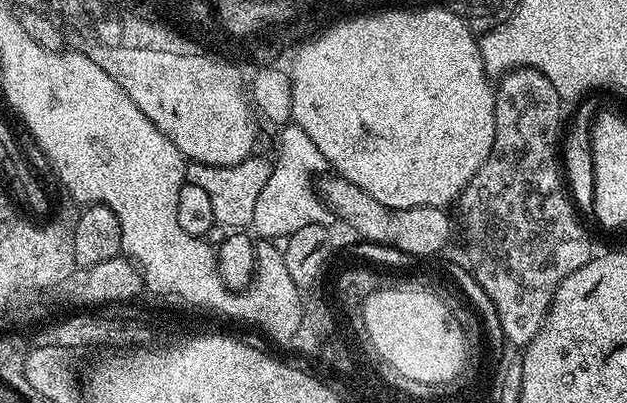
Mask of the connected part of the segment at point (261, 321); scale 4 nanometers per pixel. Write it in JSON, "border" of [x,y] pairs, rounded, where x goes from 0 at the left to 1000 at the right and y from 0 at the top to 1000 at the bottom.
{"border":[[[458,310],[447,325],[451,328],[445,335],[445,387],[437,387],[429,449],[423,449],[423,469],[416,469],[410,486],[410,511],[404,519],[404,548],[399,558],[399,571],[413,593],[419,591],[419,600],[408,610],[405,692],[392,720],[381,725],[388,742],[368,742],[375,797],[383,804],[408,801],[432,846],[458,841],[458,831],[470,821],[470,801],[480,799],[470,717],[464,710],[464,692],[458,690],[458,672],[453,672],[445,633],[432,618],[431,593],[456,583],[461,573],[474,578],[474,568],[486,568],[486,558],[520,556],[525,543],[522,511],[509,491],[502,457],[506,437],[523,422],[512,370],[506,370],[506,360],[493,350],[493,330],[486,330],[486,320]]]}

